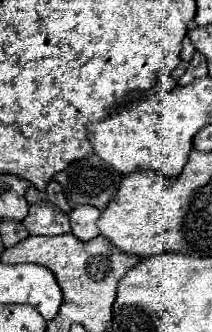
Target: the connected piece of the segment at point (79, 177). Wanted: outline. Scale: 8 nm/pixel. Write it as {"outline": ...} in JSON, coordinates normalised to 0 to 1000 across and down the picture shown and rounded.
{"outline":[[[425,467],[330,491],[302,515],[264,521],[255,539],[302,563],[330,623],[443,617],[491,630],[547,587],[575,521],[557,521],[462,467]]]}

